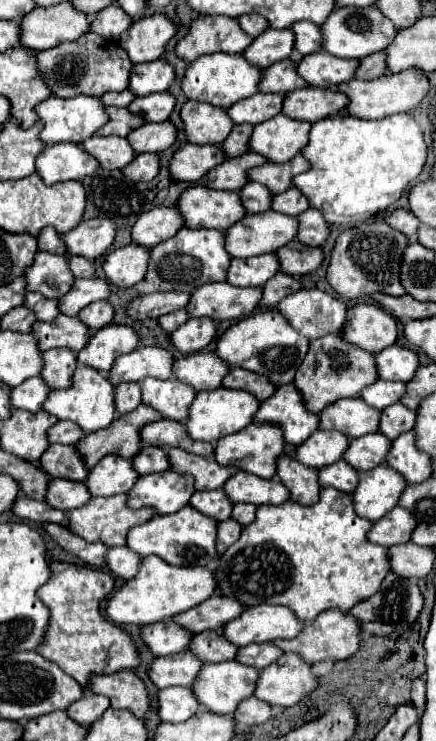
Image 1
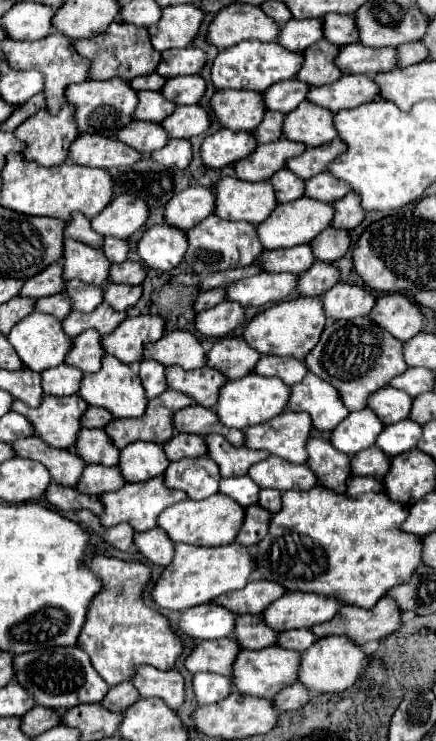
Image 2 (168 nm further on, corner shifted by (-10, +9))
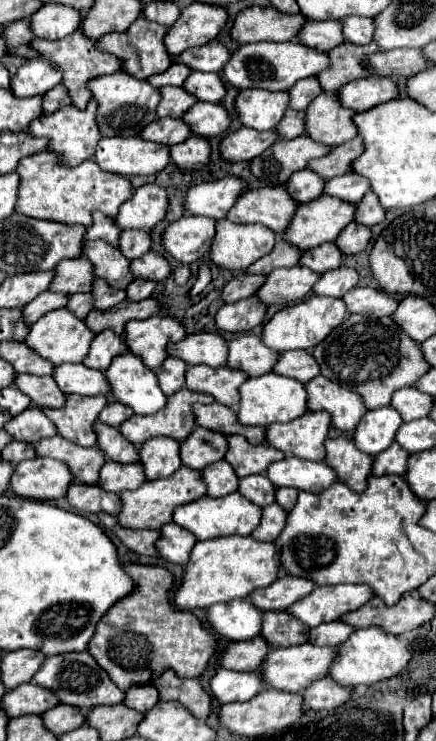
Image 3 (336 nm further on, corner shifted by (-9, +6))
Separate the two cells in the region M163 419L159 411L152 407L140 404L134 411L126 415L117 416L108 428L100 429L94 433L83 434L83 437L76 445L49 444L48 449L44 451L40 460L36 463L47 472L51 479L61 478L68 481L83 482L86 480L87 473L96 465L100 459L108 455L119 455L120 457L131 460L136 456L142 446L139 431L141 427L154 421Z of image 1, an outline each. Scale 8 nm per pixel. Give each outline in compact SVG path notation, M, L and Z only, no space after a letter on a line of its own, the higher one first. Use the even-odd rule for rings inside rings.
M140 404L131 413L117 416L108 428L83 434L75 448L88 470L108 455L116 454L131 460L142 446L139 435L141 427L160 419L163 418L159 411Z
M49 444L36 464L47 472L51 479L83 482L89 471L75 445Z

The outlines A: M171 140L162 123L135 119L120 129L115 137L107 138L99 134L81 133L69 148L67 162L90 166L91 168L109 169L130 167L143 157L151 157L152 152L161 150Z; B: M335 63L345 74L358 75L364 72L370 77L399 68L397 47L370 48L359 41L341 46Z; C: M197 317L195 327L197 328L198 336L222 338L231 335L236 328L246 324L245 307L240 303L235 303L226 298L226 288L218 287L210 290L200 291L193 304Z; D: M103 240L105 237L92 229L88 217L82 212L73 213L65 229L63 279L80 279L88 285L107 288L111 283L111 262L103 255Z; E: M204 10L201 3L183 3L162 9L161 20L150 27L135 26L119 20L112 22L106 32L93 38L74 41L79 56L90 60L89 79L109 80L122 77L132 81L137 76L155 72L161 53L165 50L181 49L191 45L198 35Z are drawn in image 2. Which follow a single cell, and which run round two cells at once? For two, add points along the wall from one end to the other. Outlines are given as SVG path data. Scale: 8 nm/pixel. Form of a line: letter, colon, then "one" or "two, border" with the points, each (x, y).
A: two, border (114, 138), (137, 149), (143, 156)
B: one
C: two, border (227, 299), (212, 307), (197, 313)
D: two, border (65, 239), (77, 239), (93, 247), (101, 247)
E: two, border (147, 27), (150, 42), (160, 53)

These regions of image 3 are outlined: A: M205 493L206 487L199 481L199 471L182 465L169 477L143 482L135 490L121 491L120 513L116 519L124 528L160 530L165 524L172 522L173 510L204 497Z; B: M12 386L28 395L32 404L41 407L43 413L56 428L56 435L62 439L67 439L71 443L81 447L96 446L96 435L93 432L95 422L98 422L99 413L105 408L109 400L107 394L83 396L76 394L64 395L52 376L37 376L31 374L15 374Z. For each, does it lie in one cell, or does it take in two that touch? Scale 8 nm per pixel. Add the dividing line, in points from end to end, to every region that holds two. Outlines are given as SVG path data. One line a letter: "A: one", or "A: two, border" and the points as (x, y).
A: one
B: two, border (66, 395), (64, 402), (60, 406), (42, 408)

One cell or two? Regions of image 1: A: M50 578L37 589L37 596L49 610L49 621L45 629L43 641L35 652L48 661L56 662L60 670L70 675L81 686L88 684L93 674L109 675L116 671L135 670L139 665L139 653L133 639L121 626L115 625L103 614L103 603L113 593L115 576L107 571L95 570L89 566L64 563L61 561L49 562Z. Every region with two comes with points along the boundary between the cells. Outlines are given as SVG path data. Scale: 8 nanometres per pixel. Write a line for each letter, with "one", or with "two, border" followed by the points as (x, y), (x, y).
A: one

